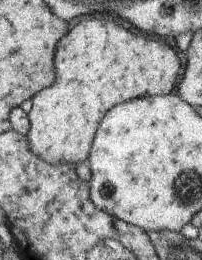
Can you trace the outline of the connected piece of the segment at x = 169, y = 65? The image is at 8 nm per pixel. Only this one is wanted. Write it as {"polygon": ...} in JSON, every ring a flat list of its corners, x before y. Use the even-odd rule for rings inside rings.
{"polygon":[[83,18,77,26,63,36,55,52,55,78,51,86,41,89,32,98,32,108,28,113,30,129,26,134,29,150,51,165,59,163,77,163,88,158,90,148,99,123,108,110,121,103,139,97,168,95,177,87,177,76,181,62,177,56,178,49,161,37,151,40,149,36,137,36,115,24,113,18]]}

